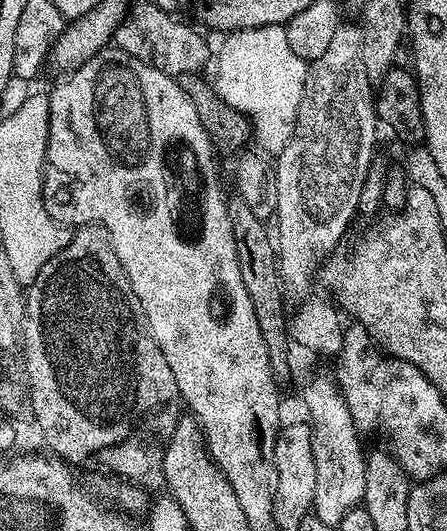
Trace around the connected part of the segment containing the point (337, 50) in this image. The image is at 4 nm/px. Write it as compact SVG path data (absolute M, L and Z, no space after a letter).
M338 22L331 42L323 57L312 60L305 73L305 88L299 101L299 113L291 141L275 159L275 186L279 192L279 205L275 216L275 246L277 267L284 290L291 296L301 295L313 283L321 261L328 257L349 227L353 215L358 214L359 197L363 193L365 178L375 162L373 150L377 147L379 120L374 107L375 87L369 82L367 69L363 69L363 37L356 22Z

